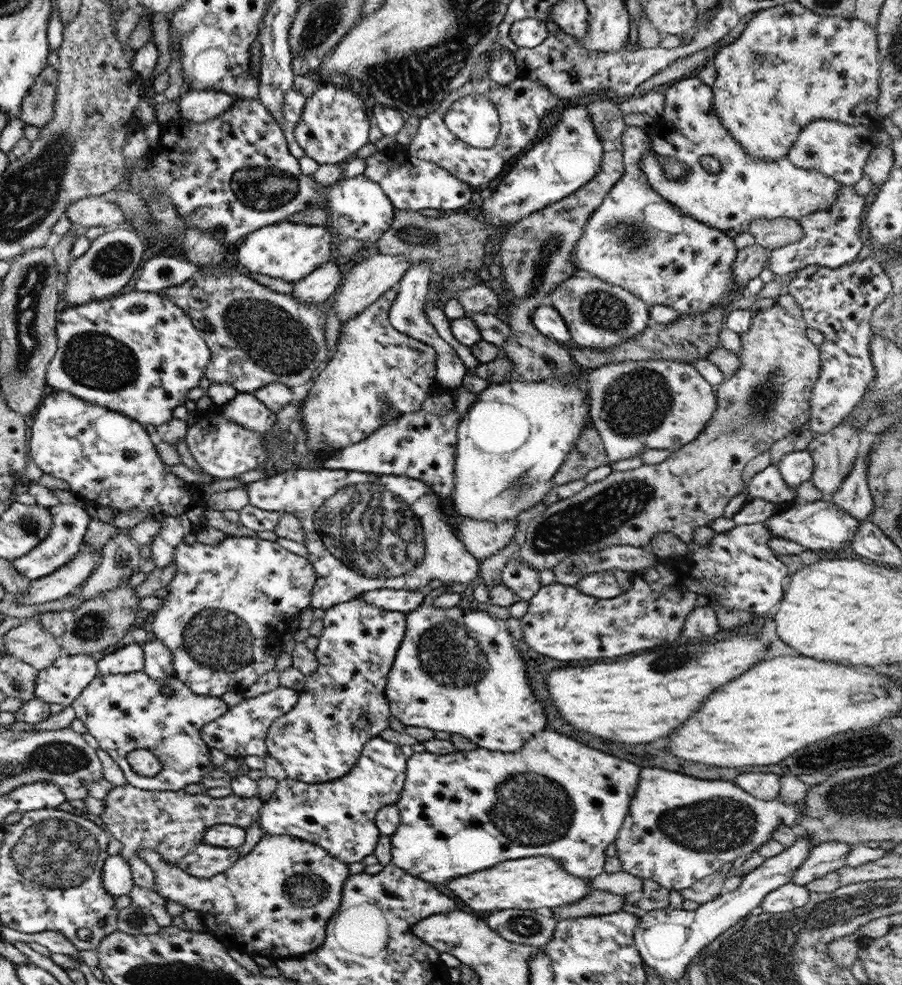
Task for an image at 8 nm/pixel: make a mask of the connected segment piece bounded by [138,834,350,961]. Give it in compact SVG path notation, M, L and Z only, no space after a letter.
M263 834L251 851L225 872L211 878L195 878L177 865L167 865L151 849L139 849L139 859L153 869L155 892L165 900L177 902L195 910L201 918L203 930L218 940L225 948L237 950L249 957L264 956L272 961L283 958L300 958L321 946L325 925L339 908L343 881L350 875L348 866L338 862L320 846L287 835Z

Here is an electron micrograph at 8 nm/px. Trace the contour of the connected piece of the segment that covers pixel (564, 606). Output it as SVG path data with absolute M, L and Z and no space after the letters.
M754 522L751 524L735 525L732 529L721 533L714 533L705 546L692 545L692 549L684 554L682 557L669 559L662 558L659 563L655 564L657 572L643 572L642 570L637 573L631 582L631 590L615 596L611 599L597 599L589 597L583 593L579 593L573 586L562 585L559 583L551 583L548 586L540 586L539 591L527 601L527 612L519 618L519 625L521 626L521 640L525 642L525 645L535 653L541 654L547 658L553 658L553 660L599 660L599 658L626 658L627 656L638 655L642 652L647 652L649 649L657 647L662 643L670 643L673 640L679 638L679 634L682 634L683 624L687 614L691 613L693 609L697 607L710 607L713 610L719 608L732 610L738 609L751 613L753 616L760 616L767 612L772 606L775 606L783 596L784 586L787 583L788 573L787 567L779 562L772 553L772 550L768 547L768 542L772 536L768 533L766 526L762 522Z

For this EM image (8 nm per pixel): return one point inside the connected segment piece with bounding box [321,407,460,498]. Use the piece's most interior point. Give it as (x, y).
(420, 445)

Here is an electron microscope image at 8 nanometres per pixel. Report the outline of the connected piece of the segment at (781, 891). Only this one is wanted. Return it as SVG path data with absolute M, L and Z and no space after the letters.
M787 883L768 892L760 902L760 907L769 913L792 911L808 901L808 893L804 886Z

